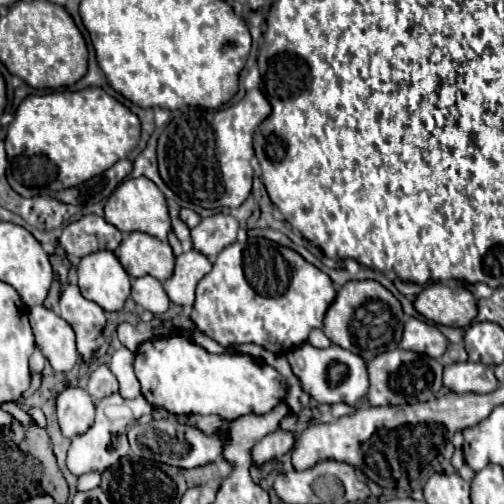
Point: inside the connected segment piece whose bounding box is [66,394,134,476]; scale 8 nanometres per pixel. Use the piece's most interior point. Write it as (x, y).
(104, 443)

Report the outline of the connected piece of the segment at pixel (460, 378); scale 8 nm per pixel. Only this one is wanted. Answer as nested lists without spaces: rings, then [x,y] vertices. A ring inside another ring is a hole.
[[[462,362],[444,366],[444,386],[456,394],[488,394],[498,388],[498,380],[492,366],[484,366],[478,362]]]

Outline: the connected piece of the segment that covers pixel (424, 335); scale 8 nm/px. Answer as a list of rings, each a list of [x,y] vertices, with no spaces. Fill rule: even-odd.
[[[410,318],[404,324],[404,336],[400,340],[400,348],[414,350],[418,354],[428,354],[432,358],[442,358],[446,346],[448,346],[446,336],[434,324],[428,324],[426,320],[418,318]]]

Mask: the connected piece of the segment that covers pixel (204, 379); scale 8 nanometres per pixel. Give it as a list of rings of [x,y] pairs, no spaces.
[[[172,332],[168,336],[156,336],[142,342],[134,360],[136,376],[142,384],[142,394],[152,406],[162,406],[176,414],[218,414],[226,420],[234,420],[244,414],[266,414],[286,398],[288,382],[268,364],[258,364],[250,354],[210,354],[192,338]]]

